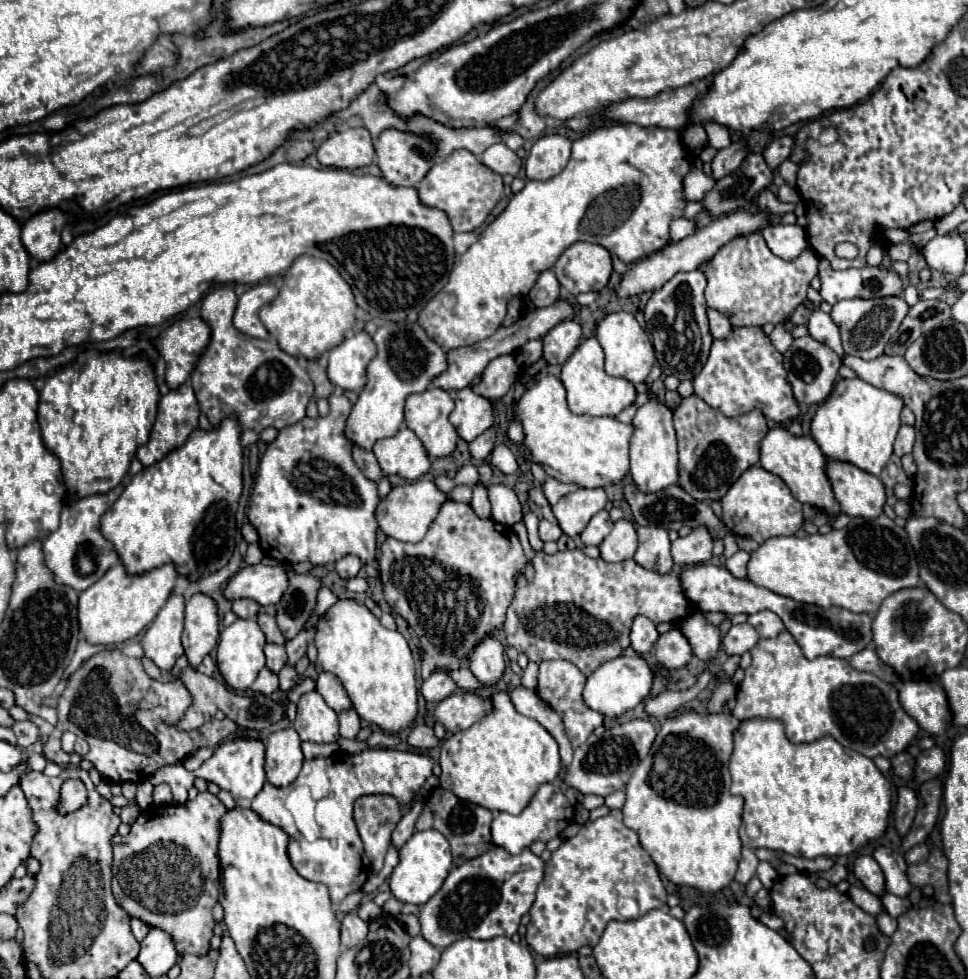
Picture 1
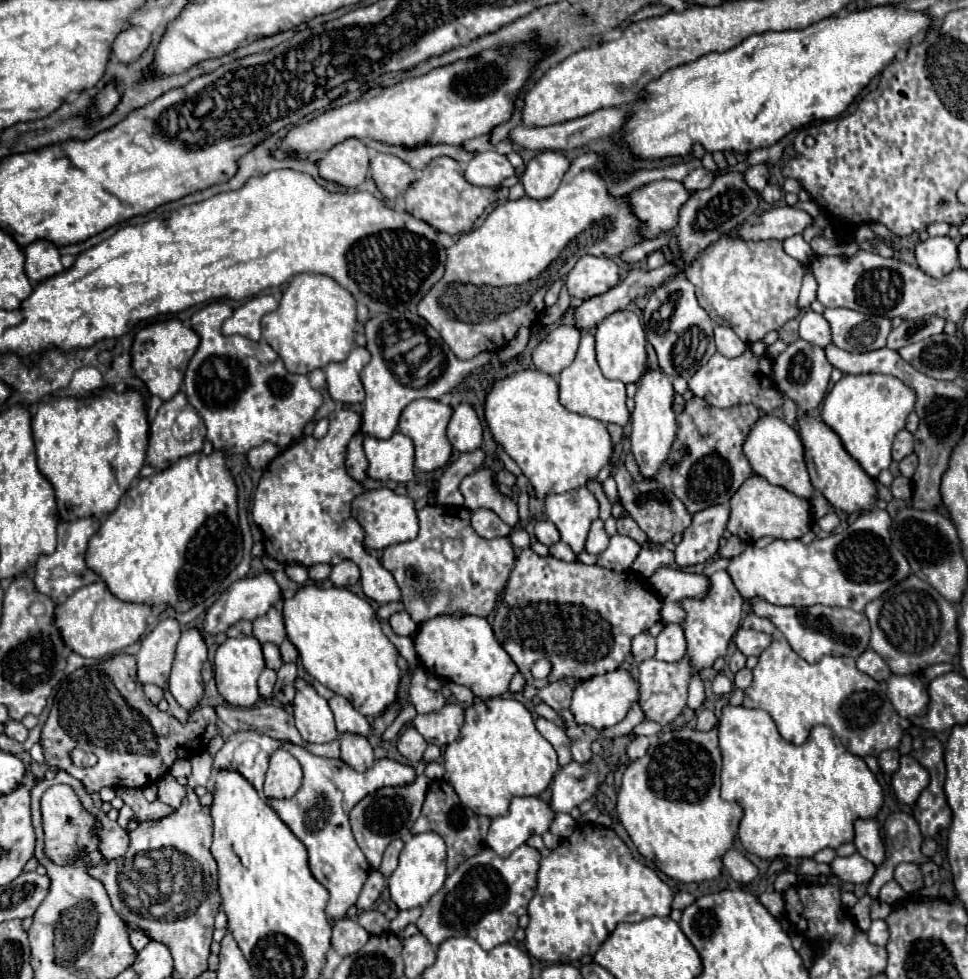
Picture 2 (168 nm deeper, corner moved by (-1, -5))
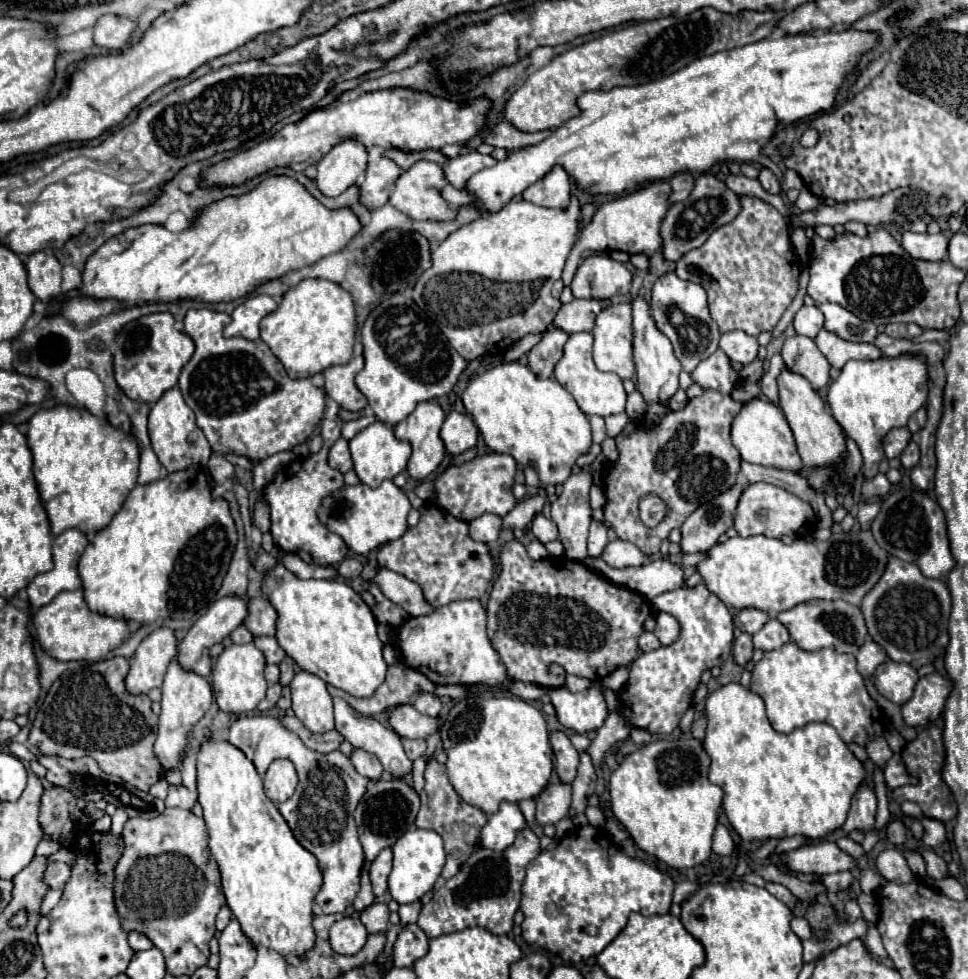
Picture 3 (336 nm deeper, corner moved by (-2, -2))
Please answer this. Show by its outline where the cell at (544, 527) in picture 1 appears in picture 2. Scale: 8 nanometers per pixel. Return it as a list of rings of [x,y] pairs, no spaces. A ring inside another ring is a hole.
[[[539,520],[539,522],[535,524],[535,536],[537,536],[537,540],[539,540],[541,544],[545,544],[545,546],[551,546],[551,544],[559,542],[559,532],[557,532],[555,524],[551,524],[549,520]]]

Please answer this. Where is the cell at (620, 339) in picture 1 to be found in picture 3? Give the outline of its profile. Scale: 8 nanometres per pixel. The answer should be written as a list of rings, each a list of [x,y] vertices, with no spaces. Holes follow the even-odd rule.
[[[616,301],[606,307],[596,317],[592,335],[596,367],[600,371],[612,371],[622,379],[632,379],[632,305]]]

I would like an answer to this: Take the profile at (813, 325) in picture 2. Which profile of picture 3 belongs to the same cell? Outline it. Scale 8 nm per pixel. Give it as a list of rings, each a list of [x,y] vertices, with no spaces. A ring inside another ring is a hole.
[[[804,305],[796,315],[794,315],[794,329],[798,335],[814,339],[816,333],[824,325],[824,315],[820,313],[818,307],[808,307]]]

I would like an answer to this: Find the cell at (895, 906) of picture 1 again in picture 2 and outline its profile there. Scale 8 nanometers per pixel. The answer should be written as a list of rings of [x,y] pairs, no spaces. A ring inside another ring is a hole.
[[[877,898],[871,902],[871,920],[885,918],[889,912],[891,912],[891,906],[889,906],[889,904],[883,904],[883,902],[877,900]]]

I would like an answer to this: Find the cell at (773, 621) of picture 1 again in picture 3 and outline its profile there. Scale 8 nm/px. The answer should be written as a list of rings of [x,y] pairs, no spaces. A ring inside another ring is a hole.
[[[742,609],[736,617],[734,617],[734,623],[740,631],[746,631],[750,635],[754,635],[756,631],[760,631],[766,623],[768,623],[768,613],[764,611],[758,611],[758,609]]]

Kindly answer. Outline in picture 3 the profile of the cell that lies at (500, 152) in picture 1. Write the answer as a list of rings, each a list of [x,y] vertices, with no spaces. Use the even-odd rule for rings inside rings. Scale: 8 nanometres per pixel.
[[[470,151],[466,155],[450,159],[450,163],[444,167],[444,171],[446,171],[448,183],[452,183],[456,189],[466,189],[466,183],[474,173],[482,171],[484,167],[492,167],[494,163],[496,163],[496,159],[492,155],[482,155],[478,151]]]

